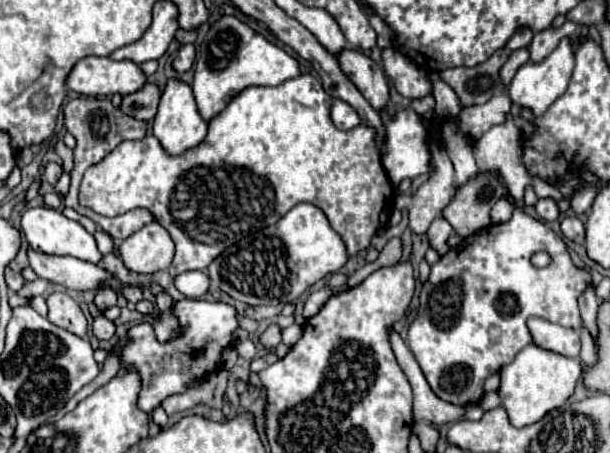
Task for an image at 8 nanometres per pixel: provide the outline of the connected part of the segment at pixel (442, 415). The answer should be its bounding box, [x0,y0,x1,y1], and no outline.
[389,329,463,425]

